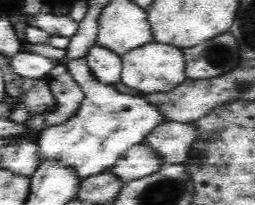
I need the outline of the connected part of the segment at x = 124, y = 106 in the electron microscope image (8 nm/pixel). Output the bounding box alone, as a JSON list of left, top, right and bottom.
[36,55,166,180]

